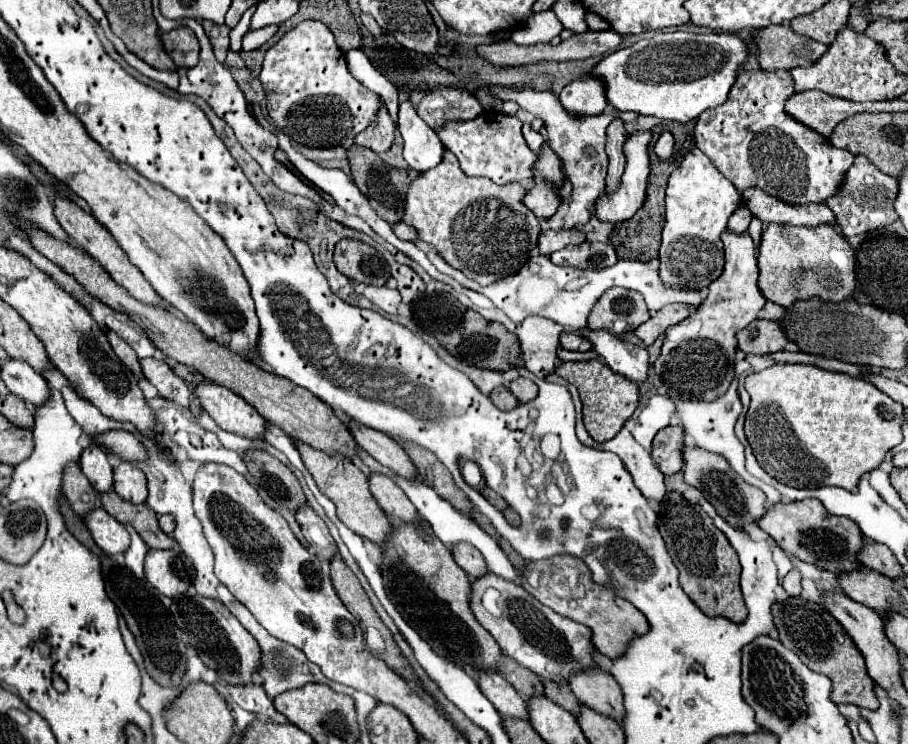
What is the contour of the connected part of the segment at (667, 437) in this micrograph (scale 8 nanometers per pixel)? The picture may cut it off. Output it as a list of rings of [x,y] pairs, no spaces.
[[[667,426],[657,432],[653,440],[651,458],[657,462],[663,474],[675,474],[683,468],[683,436],[685,430],[681,426]]]

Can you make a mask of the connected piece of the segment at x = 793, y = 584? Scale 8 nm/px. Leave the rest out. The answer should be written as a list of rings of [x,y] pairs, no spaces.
[[[787,574],[781,584],[783,584],[783,588],[787,590],[789,596],[799,596],[801,594],[801,574]]]

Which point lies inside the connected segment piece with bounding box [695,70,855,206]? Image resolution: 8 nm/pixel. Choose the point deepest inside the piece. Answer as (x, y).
(751, 139)

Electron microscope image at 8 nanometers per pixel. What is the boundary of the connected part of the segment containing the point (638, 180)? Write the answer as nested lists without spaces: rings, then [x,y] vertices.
[[[637,132],[627,138],[625,142],[627,164],[621,178],[621,186],[611,196],[601,194],[595,206],[595,214],[601,220],[619,224],[633,218],[633,214],[643,206],[649,176],[649,156],[647,156],[649,140],[651,140],[649,132],[643,134]]]

